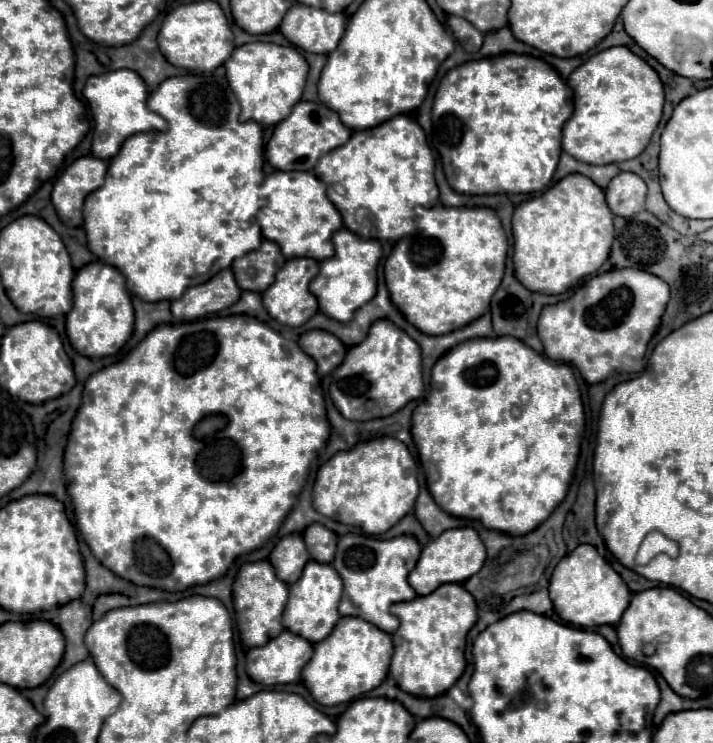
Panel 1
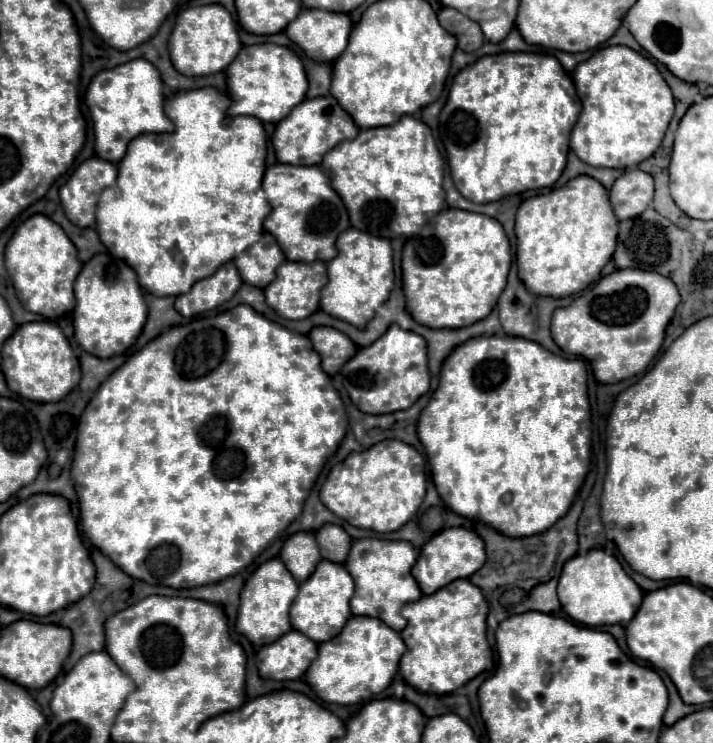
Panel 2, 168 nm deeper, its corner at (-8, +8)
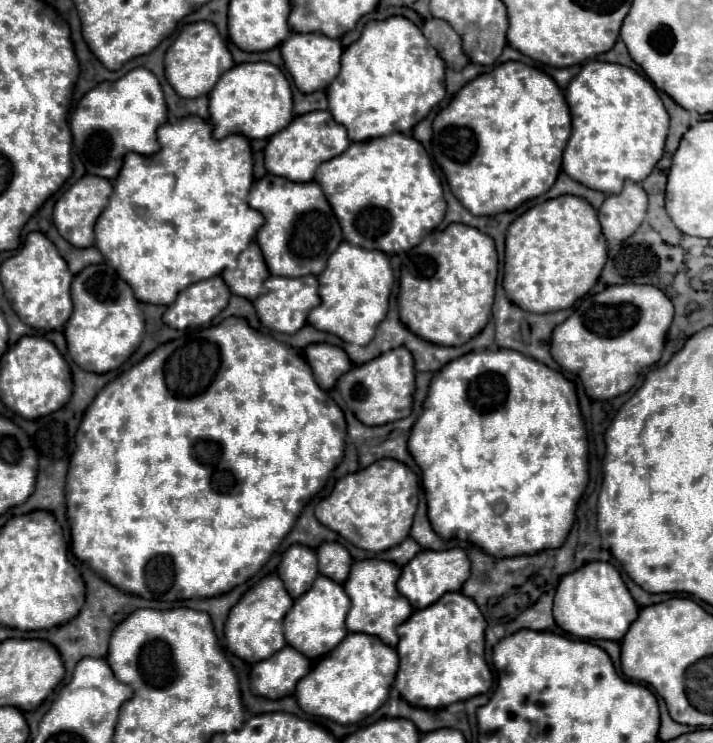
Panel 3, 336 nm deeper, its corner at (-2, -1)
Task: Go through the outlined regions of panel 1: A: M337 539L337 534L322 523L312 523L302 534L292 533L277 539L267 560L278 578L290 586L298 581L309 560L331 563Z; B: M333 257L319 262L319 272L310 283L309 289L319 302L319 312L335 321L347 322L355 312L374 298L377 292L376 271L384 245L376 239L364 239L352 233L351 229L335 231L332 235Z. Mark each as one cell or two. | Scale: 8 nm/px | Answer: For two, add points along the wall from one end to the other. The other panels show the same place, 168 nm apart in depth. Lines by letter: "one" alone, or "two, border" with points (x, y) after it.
A: two, border (302, 534), (303, 542), (311, 559)
B: one

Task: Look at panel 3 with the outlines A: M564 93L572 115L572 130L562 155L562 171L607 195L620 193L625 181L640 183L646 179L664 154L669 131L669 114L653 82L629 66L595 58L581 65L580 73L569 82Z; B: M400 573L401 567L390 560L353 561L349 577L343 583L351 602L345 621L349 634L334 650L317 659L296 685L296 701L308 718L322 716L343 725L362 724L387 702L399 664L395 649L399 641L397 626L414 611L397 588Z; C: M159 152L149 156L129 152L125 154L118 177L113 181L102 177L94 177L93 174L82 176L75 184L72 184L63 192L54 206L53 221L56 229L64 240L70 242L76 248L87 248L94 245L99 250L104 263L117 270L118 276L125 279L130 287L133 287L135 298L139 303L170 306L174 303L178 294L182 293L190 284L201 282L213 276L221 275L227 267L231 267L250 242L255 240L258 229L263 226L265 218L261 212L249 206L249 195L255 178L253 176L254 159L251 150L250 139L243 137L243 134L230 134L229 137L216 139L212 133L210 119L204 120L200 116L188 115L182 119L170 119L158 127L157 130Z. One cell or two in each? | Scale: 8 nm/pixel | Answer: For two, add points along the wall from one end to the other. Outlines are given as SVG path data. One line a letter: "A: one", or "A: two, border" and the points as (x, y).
A: one
B: two, border (349, 633), (351, 631), (370, 633), (394, 647)
C: two, border (113, 181), (108, 201), (93, 225), (93, 244)

